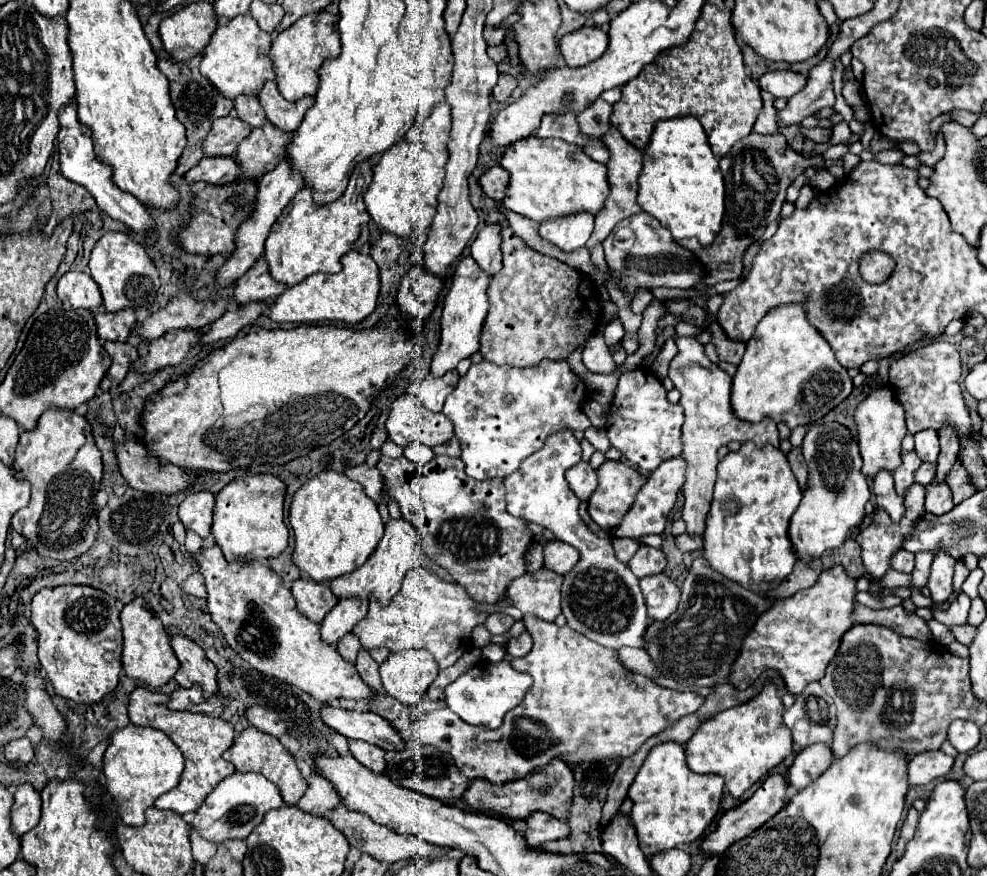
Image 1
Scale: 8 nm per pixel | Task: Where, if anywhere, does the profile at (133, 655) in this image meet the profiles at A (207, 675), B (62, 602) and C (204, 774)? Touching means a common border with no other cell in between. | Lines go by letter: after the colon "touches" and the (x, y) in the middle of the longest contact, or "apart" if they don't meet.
A: touches (175, 656)
B: touches (122, 641)
C: touches (148, 687)

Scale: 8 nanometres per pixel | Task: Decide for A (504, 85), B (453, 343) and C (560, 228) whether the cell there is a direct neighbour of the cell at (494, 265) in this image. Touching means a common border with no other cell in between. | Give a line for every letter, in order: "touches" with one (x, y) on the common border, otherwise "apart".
A: apart
B: touches (479, 265)
C: apart

